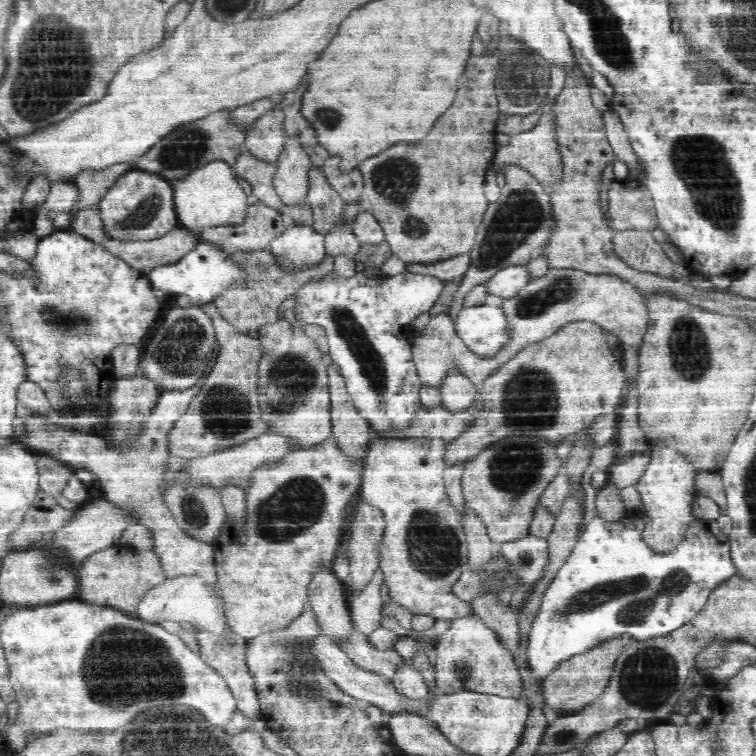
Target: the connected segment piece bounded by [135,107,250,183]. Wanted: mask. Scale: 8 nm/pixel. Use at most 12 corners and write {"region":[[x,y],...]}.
{"region":[[236,107],[181,122],[135,168],[169,182],[233,167],[250,126]]}

